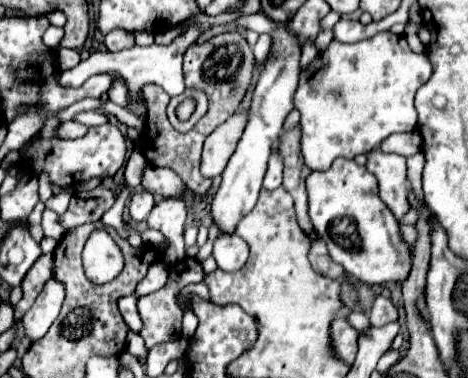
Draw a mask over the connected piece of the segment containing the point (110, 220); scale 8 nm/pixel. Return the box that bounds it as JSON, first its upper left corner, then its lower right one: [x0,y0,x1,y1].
[101,186,129,239]

